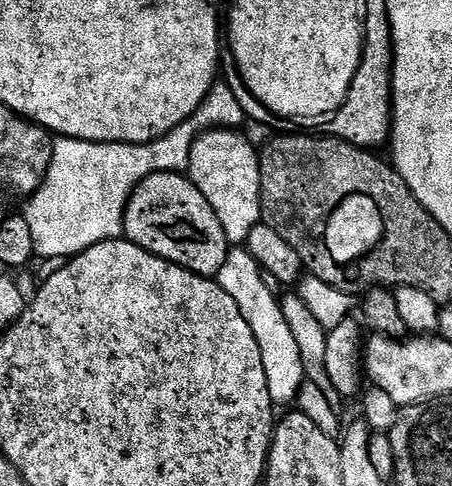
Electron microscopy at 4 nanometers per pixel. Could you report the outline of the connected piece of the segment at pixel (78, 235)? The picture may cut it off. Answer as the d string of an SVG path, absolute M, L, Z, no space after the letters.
M216 81L210 92L205 96L201 108L182 122L173 132L161 136L152 142L141 144L125 144L124 142L86 142L80 138L54 139L53 160L49 164L49 172L43 177L43 183L34 194L26 199L25 217L29 224L29 232L33 236L35 253L42 258L59 258L70 260L75 255L93 248L93 244L108 242L111 238L124 237L123 213L127 210L127 201L131 194L146 178L154 174L183 174L190 164L190 150L194 142L209 130L234 130L248 121L249 111L241 108L241 100L233 92L226 81Z

